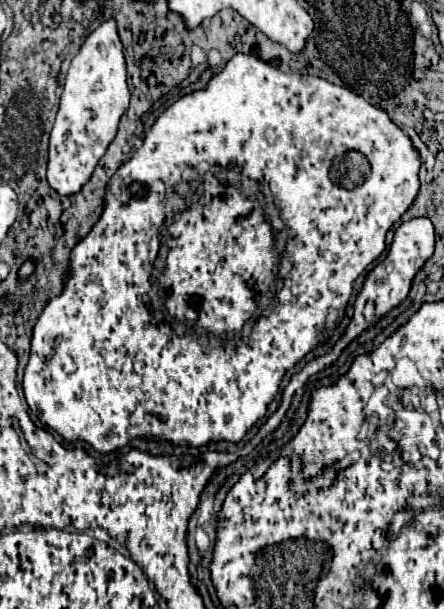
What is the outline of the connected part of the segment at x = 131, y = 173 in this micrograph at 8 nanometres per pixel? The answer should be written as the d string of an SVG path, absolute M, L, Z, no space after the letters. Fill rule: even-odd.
M234 55L226 67L212 77L206 89L196 91L192 95L182 97L176 101L172 107L168 107L152 125L148 135L144 137L142 147L134 153L134 157L124 163L118 173L108 183L106 189L106 205L102 211L100 221L92 227L92 231L82 239L74 251L72 251L72 275L64 287L64 291L54 297L44 313L40 315L34 335L32 335L32 349L30 349L30 361L24 371L24 395L30 405L30 409L38 415L38 419L52 427L60 437L66 441L74 439L84 439L88 441L96 451L100 453L110 453L114 449L124 447L132 437L150 437L150 439L168 439L176 445L192 445L192 447L202 447L210 441L226 439L238 443L246 431L266 413L268 403L274 399L274 395L280 389L280 381L284 373L294 367L308 351L312 351L320 341L326 339L326 315L330 309L342 311L348 305L348 299L352 295L352 283L356 277L386 249L386 233L388 229L400 219L400 215L412 205L412 201L418 195L420 181L418 181L418 169L420 169L420 153L414 149L410 137L388 119L388 115L366 103L360 95L332 85L326 79L314 77L314 75L300 75L296 72L278 71L276 67L260 61L254 55ZM206 161L210 167L220 165L220 167L230 167L236 165L242 169L242 173L252 181L252 183L266 183L268 191L274 193L274 203L278 209L278 215L284 222L285 232L288 234L286 241L286 256L290 256L292 268L285 276L279 277L277 282L276 307L267 307L260 312L256 323L250 331L250 339L244 339L238 343L238 347L210 347L207 335L199 335L194 329L185 330L184 335L175 333L174 325L169 323L161 309L154 309L150 306L148 291L152 289L152 275L144 275L144 263L154 265L154 261L159 255L160 233L162 227L167 222L164 210L164 203L158 199L168 185L178 185L182 183L182 173L186 167L198 167L198 163Z

